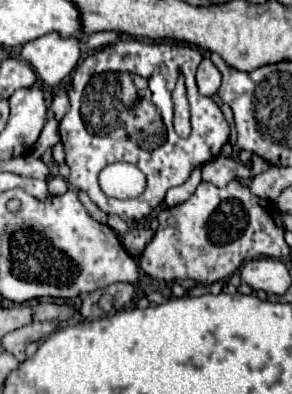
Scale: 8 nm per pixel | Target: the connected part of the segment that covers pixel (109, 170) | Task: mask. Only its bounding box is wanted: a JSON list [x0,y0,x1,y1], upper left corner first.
[99,164,145,198]

